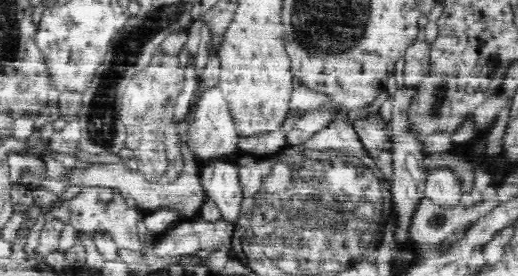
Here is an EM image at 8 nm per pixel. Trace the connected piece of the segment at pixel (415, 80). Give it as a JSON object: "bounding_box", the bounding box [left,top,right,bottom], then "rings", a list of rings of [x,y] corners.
{"bounding_box":[403,40,431,88],"rings":[[[423,40],[413,42],[406,48],[405,69],[403,73],[403,86],[405,88],[417,87],[421,84],[422,78],[427,76],[430,70],[431,46]]]}

